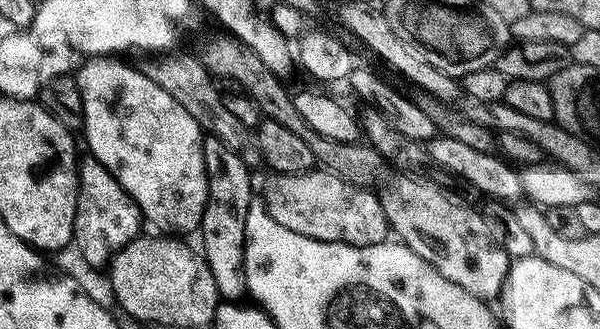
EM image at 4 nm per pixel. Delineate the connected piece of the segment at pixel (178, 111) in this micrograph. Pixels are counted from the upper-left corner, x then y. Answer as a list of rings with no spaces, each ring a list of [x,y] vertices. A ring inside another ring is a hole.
[[[100,55],[78,66],[74,74],[81,99],[85,107],[82,136],[87,136],[90,156],[96,157],[121,183],[121,187],[135,200],[140,214],[156,225],[156,230],[170,231],[175,235],[195,233],[203,221],[207,206],[207,172],[203,154],[204,131],[200,129],[193,115],[169,95],[153,79],[143,74],[142,68],[126,65],[123,59],[111,55]]]

